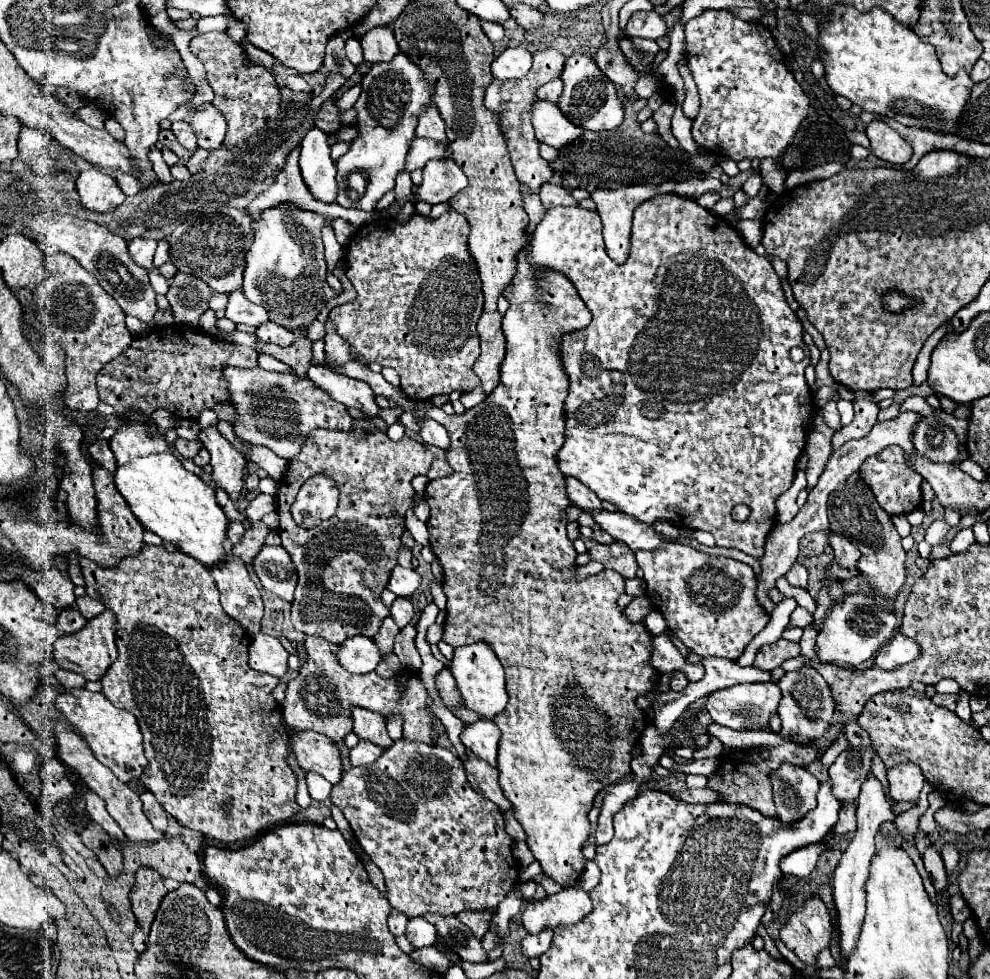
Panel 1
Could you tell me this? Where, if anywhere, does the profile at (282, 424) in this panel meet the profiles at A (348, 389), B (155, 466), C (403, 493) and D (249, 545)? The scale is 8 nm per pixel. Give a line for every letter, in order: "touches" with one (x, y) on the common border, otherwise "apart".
A: touches (326, 392)
B: apart
C: touches (318, 429)
D: apart

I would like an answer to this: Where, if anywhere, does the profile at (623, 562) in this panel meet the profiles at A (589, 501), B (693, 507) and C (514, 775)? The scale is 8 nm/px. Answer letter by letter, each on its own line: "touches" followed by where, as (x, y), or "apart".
A: apart
B: apart
C: touches (617, 572)

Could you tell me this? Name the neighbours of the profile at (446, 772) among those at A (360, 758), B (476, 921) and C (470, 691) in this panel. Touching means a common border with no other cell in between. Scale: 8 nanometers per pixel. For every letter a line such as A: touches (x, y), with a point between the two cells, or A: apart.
A: touches (370, 762)
B: touches (475, 910)
C: apart

